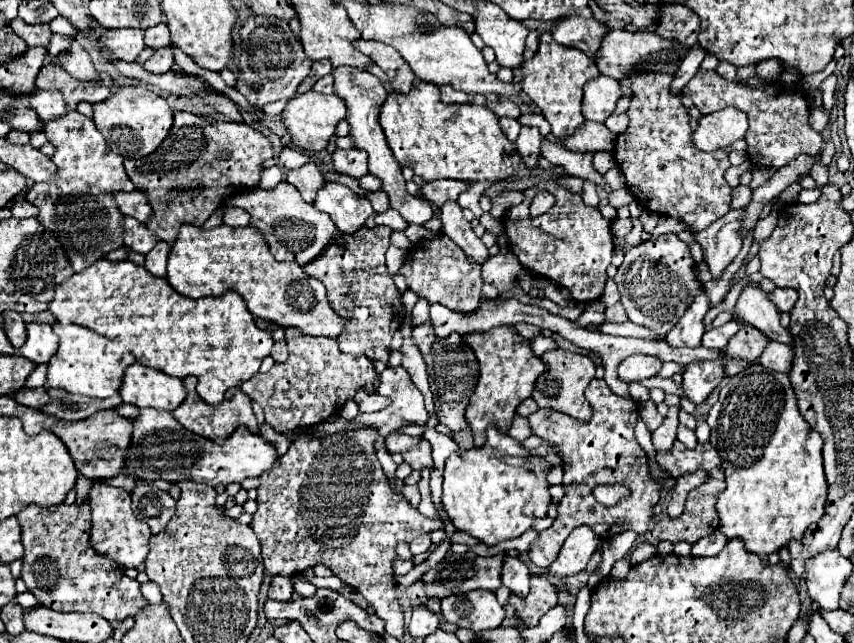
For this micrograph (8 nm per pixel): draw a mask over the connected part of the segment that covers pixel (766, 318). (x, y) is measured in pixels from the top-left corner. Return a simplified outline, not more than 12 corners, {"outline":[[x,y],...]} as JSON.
{"outline":[[757,284],[743,288],[733,308],[741,322],[771,340],[791,344],[779,310]]}

